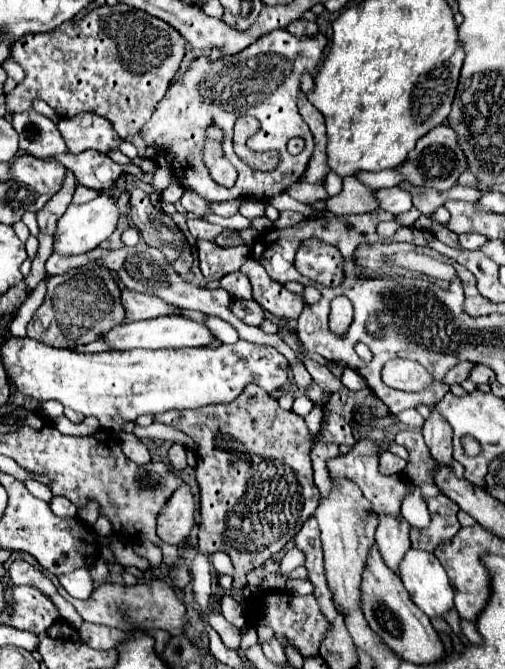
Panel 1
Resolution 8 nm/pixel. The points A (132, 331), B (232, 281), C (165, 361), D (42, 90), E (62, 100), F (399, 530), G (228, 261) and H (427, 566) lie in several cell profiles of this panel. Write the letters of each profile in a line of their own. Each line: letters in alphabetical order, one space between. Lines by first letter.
A
B
C
D E
F
G
H

